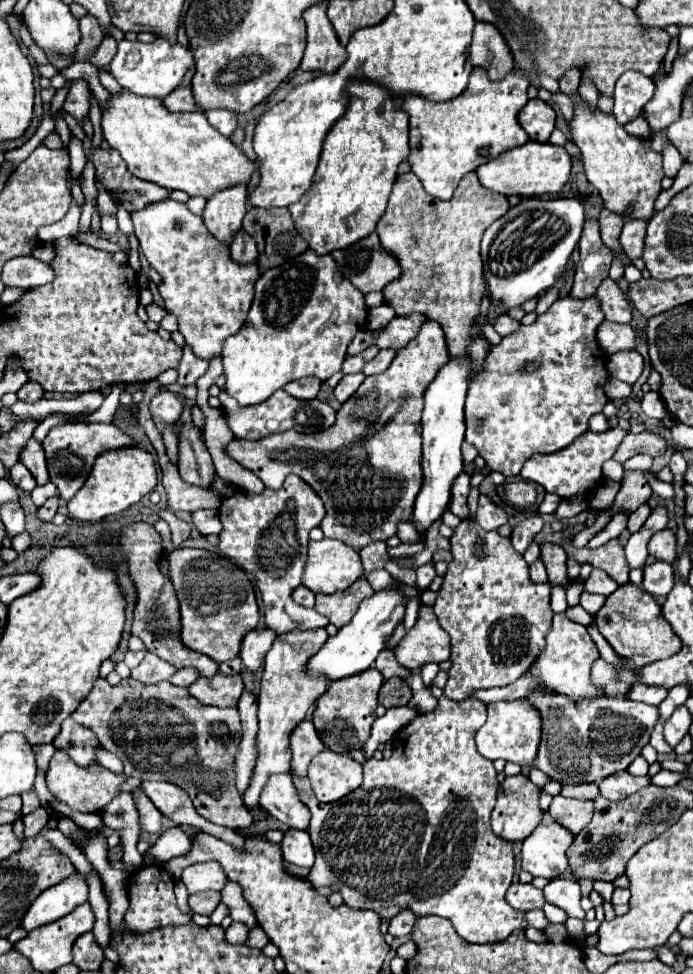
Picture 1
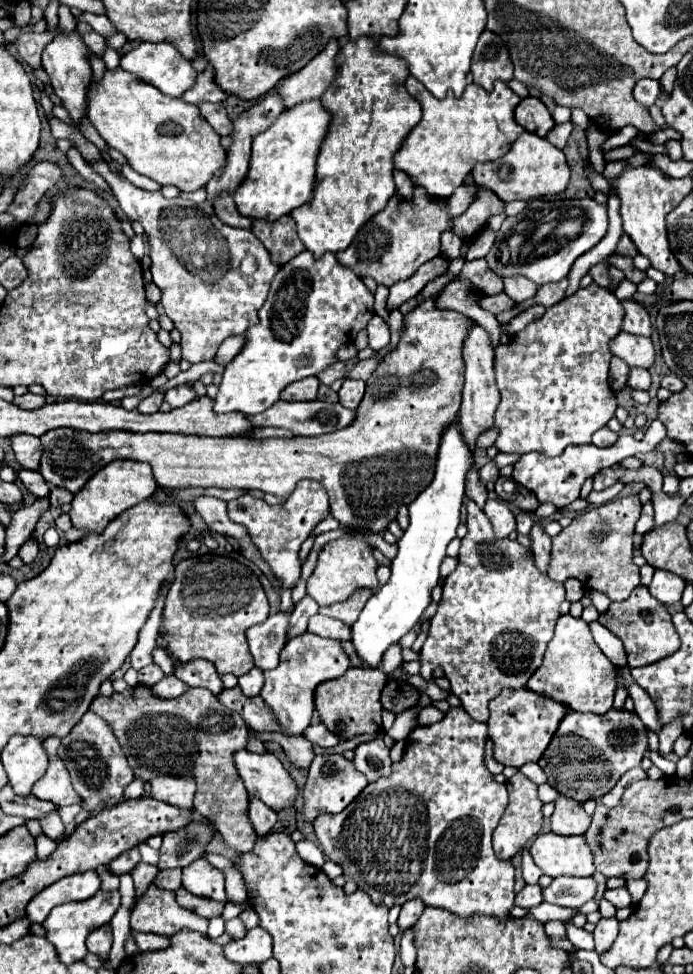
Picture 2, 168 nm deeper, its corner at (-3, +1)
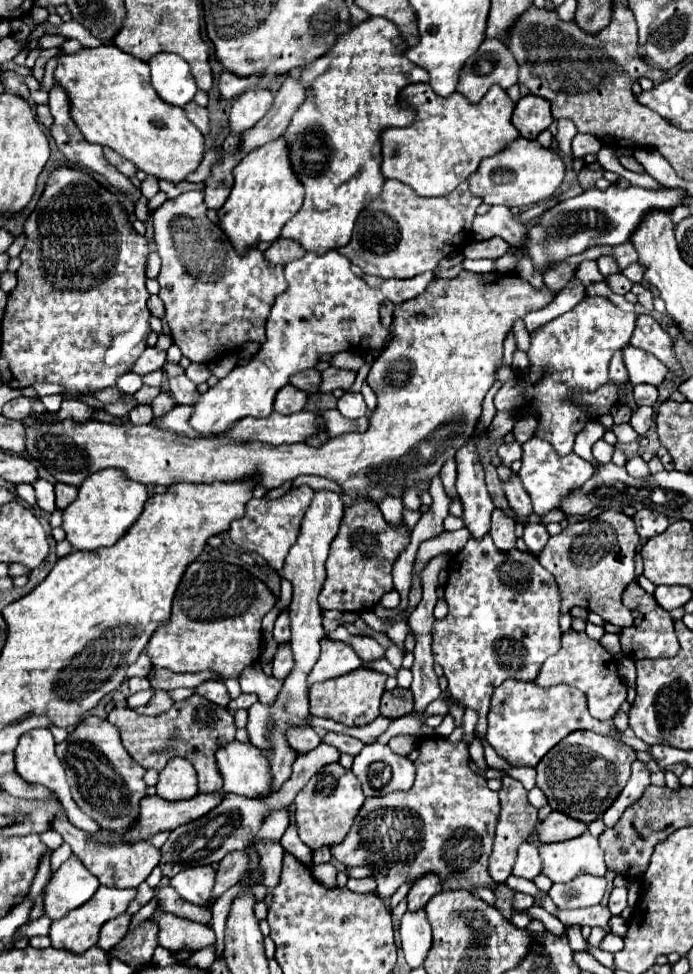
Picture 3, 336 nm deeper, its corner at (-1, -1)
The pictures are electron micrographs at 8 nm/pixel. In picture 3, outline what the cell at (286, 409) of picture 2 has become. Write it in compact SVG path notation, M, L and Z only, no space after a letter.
M337 409L333 411L321 411L319 417L327 423L327 433L331 437L339 437L343 433L359 433L359 431L367 431L367 423L369 417L359 417L359 419L345 419L343 415L339 415Z

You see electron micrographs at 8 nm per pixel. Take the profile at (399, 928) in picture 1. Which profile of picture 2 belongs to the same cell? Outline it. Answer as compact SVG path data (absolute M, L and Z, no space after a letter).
M413 899L413 901L405 903L405 905L401 907L401 915L399 915L399 919L397 919L399 929L405 931L405 929L409 929L411 925L415 925L417 919L421 917L423 909L425 909L425 905L423 905L419 899Z

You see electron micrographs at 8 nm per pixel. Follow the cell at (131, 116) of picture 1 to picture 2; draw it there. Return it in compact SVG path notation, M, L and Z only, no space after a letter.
M123 69L105 71L101 81L89 85L87 117L107 145L123 153L137 173L159 185L175 185L191 193L225 167L227 151L221 147L221 137L205 125L197 105L165 97Z

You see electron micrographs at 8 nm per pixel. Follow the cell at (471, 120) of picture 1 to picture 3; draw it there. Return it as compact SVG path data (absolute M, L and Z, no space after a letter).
M413 83L399 93L399 101L401 107L409 107L415 111L415 121L407 127L393 127L381 133L381 153L383 153L381 173L387 179L397 179L409 185L419 197L441 197L451 193L459 183L467 181L469 175L477 171L481 159L499 153L505 145L509 145L519 135L519 131L511 123L515 103L501 87L491 87L487 95L473 105L461 93L441 97L435 95L435 91L431 91L431 85Z

